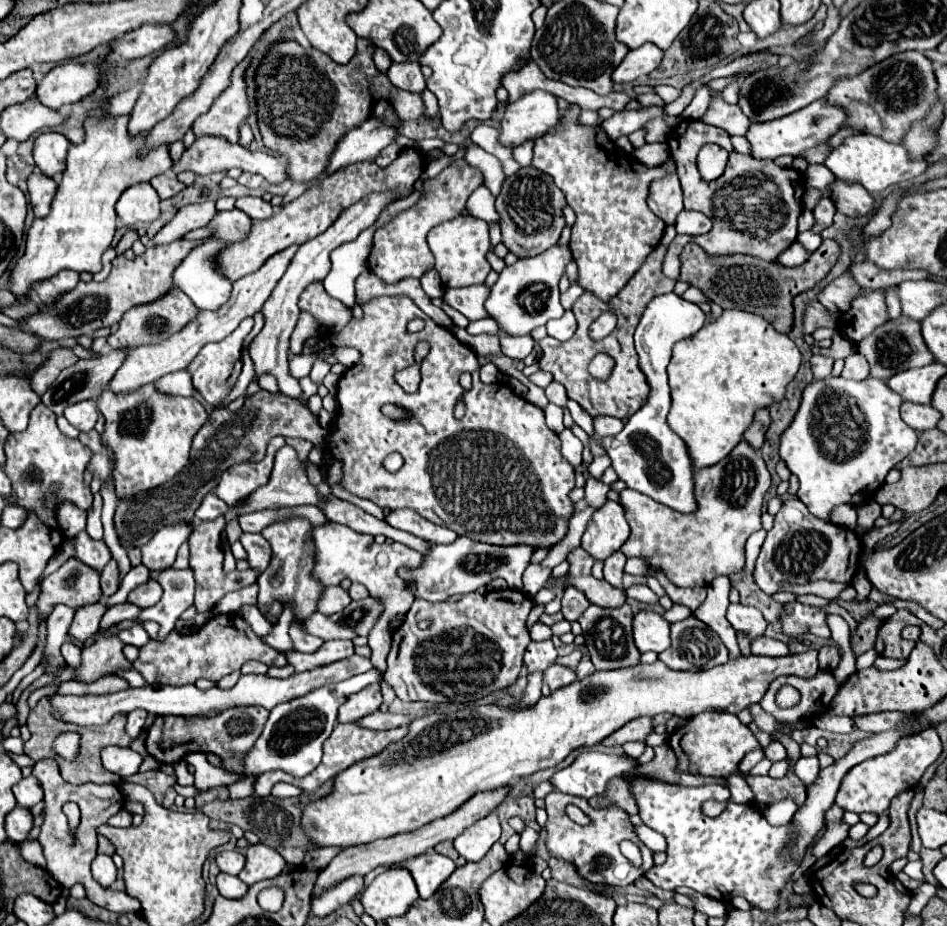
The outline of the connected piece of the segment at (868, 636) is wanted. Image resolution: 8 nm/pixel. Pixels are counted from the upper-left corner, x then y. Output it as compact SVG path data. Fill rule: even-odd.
M868 616L868 618L864 618L858 624L858 630L852 636L852 640L850 640L852 642L852 650L854 650L856 656L860 656L860 654L864 654L864 652L868 652L868 650L874 648L880 624L882 624L882 620L876 618L876 616Z

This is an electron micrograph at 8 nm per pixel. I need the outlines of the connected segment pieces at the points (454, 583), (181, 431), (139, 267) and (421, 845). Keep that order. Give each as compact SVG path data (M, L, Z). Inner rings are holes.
M458 536L450 544L436 544L428 542L428 552L422 556L422 562L418 568L402 568L398 570L398 576L412 586L414 582L414 596L428 600L428 602L446 602L454 594L468 594L478 588L484 588L496 578L504 578L508 582L508 588L522 590L522 572L526 570L530 556L534 548L530 546L492 546L474 542L466 536Z
M154 384L120 396L104 390L98 396L98 412L106 420L102 442L116 452L114 486L118 498L134 496L170 482L170 478L188 464L192 438L208 418L208 412L196 398L162 394Z
M176 240L172 244L164 246L148 246L146 254L134 260L128 260L124 256L116 256L112 264L112 274L104 282L78 282L78 286L64 294L54 306L42 308L38 314L18 322L22 328L26 324L26 330L32 334L44 338L44 340L62 340L62 338L78 338L82 334L92 334L98 328L112 326L114 322L120 322L122 314L128 312L134 306L156 302L162 298L162 294L168 294L172 288L176 288L172 276L182 258L190 254L198 246L198 240Z
M504 786L502 790L490 790L490 792L482 792L482 794L474 794L474 798L470 798L470 802L464 802L458 810L454 810L454 814L448 814L440 820L434 820L418 830L412 830L412 832L404 832L404 834L396 834L392 838L384 838L384 840L376 840L376 842L370 842L370 844L360 844L360 846L350 846L350 848L344 848L318 876L318 882L314 886L314 894L320 894L322 890L328 890L330 886L342 882L342 878L348 878L352 874L368 874L370 870L374 870L376 866L392 866L394 862L400 862L400 860L406 860L406 858L412 858L412 856L418 856L426 850L432 850L438 842L444 842L444 840L454 840L458 834L462 834L468 826L472 826L474 822L478 822L480 818L488 816L492 810L496 810L500 806L500 802L506 798L506 794L510 792L508 786Z

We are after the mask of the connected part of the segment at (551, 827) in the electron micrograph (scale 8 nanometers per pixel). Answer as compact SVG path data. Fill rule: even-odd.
M554 790L552 794L548 794L548 796L546 796L546 812L548 812L546 830L548 830L548 848L550 848L550 852L552 852L554 856L558 856L558 858L562 858L562 860L566 860L566 862L570 862L570 864L574 864L574 866L576 866L576 870L578 870L578 874L580 874L580 876L582 876L584 880L590 880L590 882L594 882L594 884L608 884L608 886L628 886L628 884L634 884L634 882L636 882L636 880L638 880L638 878L640 878L640 876L642 876L642 874L644 874L644 872L646 872L648 868L652 868L652 866L654 866L654 862L652 862L652 850L648 850L648 848L646 848L644 844L638 844L638 842L636 842L636 838L634 838L636 834L632 832L632 824L628 822L628 814L626 814L626 812L622 812L620 808L616 808L616 806L608 806L608 808L600 808L600 810L596 810L596 808L590 808L590 806L588 806L588 802L586 802L584 798L578 798L578 796L570 796L570 794L562 794L562 792ZM568 804L576 804L576 806L578 806L580 810L584 810L584 814L588 814L588 816L590 816L592 824L588 824L588 826L578 826L576 822L572 822L572 820L568 818L568 814L566 814L566 806L568 806ZM622 840L632 840L634 844L638 844L638 846L640 846L640 852L642 852L642 860L644 860L640 868L636 868L636 866L634 866L634 864L632 864L630 860L626 860L626 858L622 856L622 852L620 852L620 848L618 848Z

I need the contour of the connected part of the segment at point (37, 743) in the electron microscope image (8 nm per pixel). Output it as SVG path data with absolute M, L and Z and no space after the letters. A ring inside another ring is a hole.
M48 698L38 700L36 708L30 710L28 716L28 730L32 738L24 744L24 754L30 756L34 762L40 762L42 758L54 758L54 738L62 732L70 732L70 726L66 722L60 722L52 718Z

